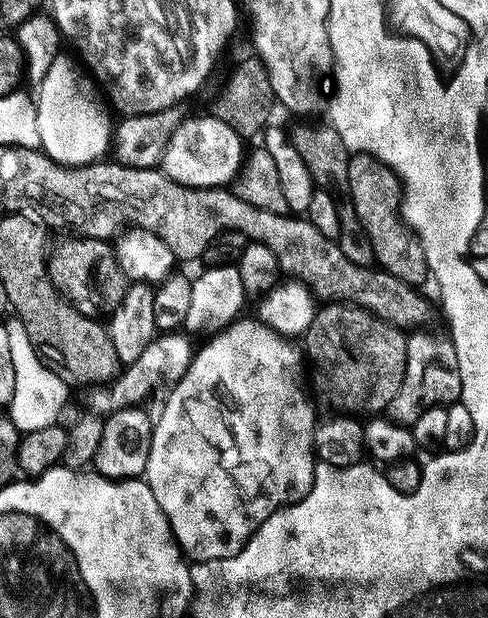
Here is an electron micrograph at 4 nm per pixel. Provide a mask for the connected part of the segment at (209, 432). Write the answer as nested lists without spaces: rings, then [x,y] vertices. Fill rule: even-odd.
[[[238,319],[212,337],[204,346],[195,350],[193,359],[188,365],[187,371],[182,375],[182,379],[171,386],[172,394],[168,397],[168,402],[164,405],[164,410],[160,413],[160,418],[155,418],[152,426],[152,442],[150,443],[150,459],[146,463],[144,477],[148,482],[150,491],[154,491],[154,499],[158,499],[158,507],[168,520],[168,528],[176,537],[176,542],[180,544],[180,552],[189,562],[199,563],[202,561],[217,561],[226,559],[230,555],[238,555],[242,547],[252,537],[254,531],[275,509],[282,505],[292,505],[295,501],[300,501],[310,491],[314,471],[318,461],[312,451],[312,431],[316,426],[318,414],[312,410],[312,401],[308,398],[309,390],[306,388],[306,365],[302,360],[302,353],[296,349],[291,340],[281,337],[279,333],[269,328],[268,325],[253,319],[244,321]]]

